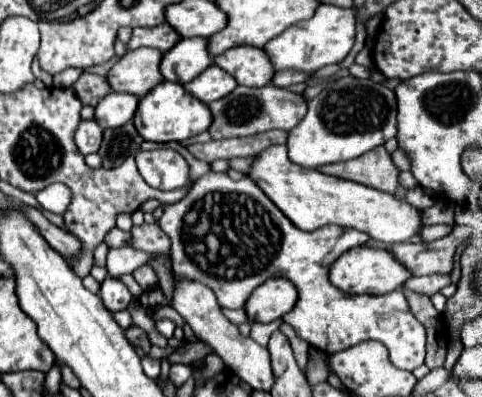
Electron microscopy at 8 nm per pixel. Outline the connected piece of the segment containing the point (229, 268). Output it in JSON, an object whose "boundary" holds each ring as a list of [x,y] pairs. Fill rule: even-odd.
{"boundary":[[[215,171],[207,173],[205,177],[199,177],[193,185],[189,185],[189,193],[181,201],[177,201],[175,205],[167,205],[163,217],[159,219],[159,227],[171,239],[171,261],[173,261],[173,275],[177,277],[177,281],[189,279],[207,285],[215,293],[219,307],[241,309],[255,287],[265,283],[269,277],[285,277],[297,287],[299,299],[295,307],[287,315],[283,315],[283,321],[289,323],[295,329],[297,337],[307,341],[311,347],[327,355],[333,355],[361,341],[377,339],[389,349],[389,357],[395,367],[413,371],[415,367],[423,365],[425,329],[413,317],[401,289],[395,289],[393,293],[385,293],[385,295],[347,295],[329,283],[327,277],[329,265],[347,249],[367,243],[369,241],[367,233],[337,225],[329,225],[313,233],[305,233],[297,229],[277,209],[277,205],[261,191],[261,187],[257,187],[257,183],[251,177],[245,175],[243,179],[233,181],[227,173],[215,173]]]}

